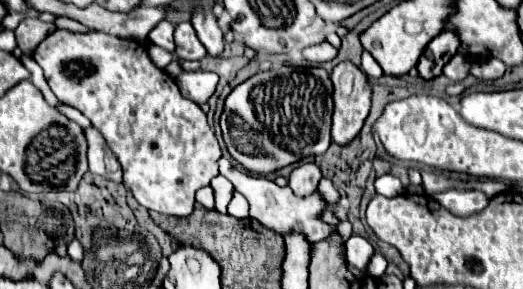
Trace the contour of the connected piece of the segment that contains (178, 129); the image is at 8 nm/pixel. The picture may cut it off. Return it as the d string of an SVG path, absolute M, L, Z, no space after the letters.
M54 30L34 50L34 60L42 66L44 78L58 100L78 108L94 124L94 128L102 132L110 150L118 154L124 170L124 184L130 186L140 206L178 218L192 212L196 190L208 186L210 180L218 176L218 160L222 156L220 146L214 130L206 122L206 114L196 102L180 94L174 78L168 72L152 64L142 42L110 36L104 32L84 34Z

